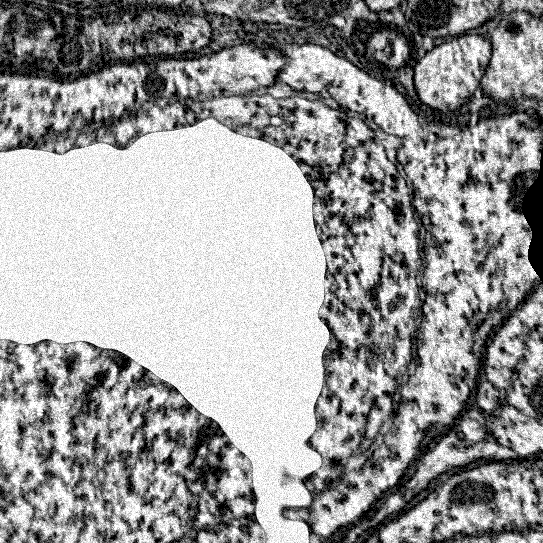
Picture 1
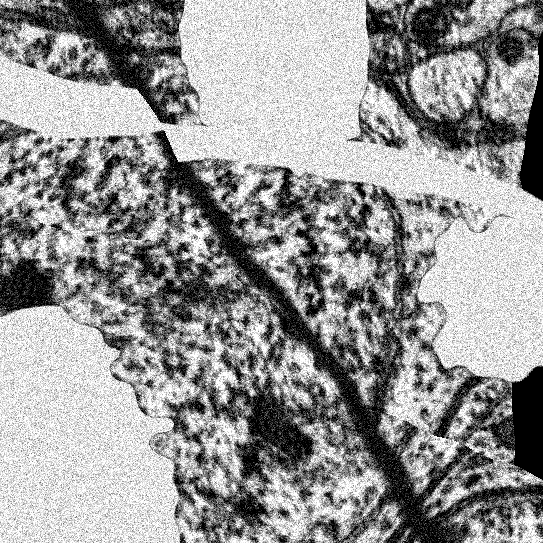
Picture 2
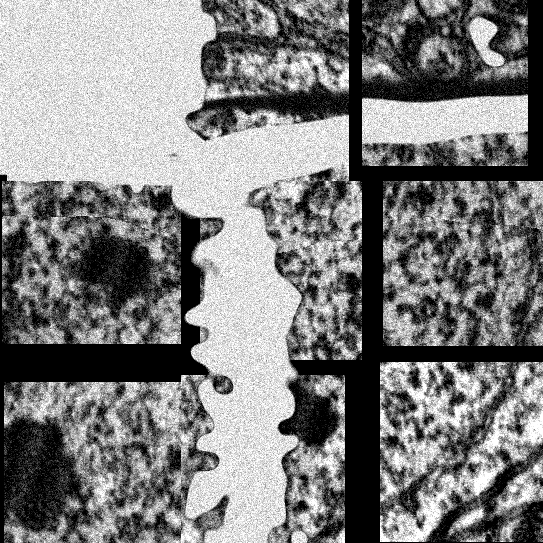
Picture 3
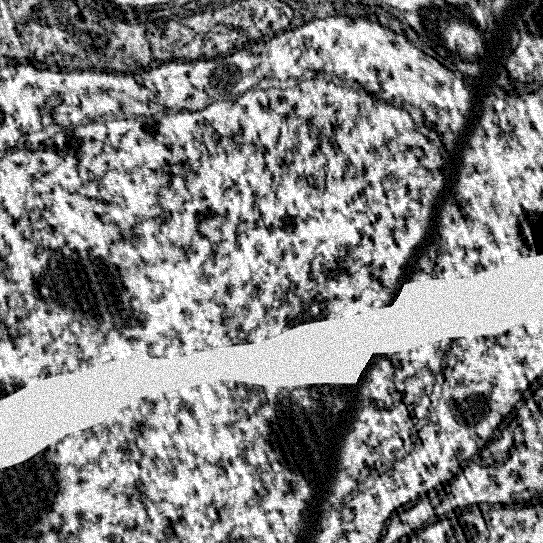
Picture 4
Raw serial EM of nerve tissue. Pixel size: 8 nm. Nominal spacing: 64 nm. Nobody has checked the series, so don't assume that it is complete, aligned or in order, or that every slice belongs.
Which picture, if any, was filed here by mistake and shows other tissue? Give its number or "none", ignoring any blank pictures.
none

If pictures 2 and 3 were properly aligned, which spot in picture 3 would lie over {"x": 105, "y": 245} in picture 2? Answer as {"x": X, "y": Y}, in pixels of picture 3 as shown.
{"x": 149, "y": 222}

